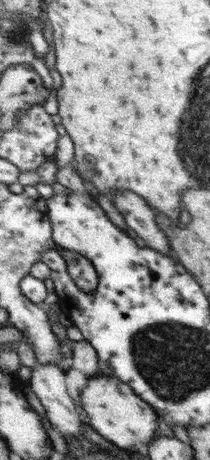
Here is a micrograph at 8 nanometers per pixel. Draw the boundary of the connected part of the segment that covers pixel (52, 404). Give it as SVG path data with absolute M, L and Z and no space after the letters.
M35 362L29 385L45 408L49 423L69 439L83 439L83 427L89 424L89 418L67 393L65 375L66 372L53 363Z

